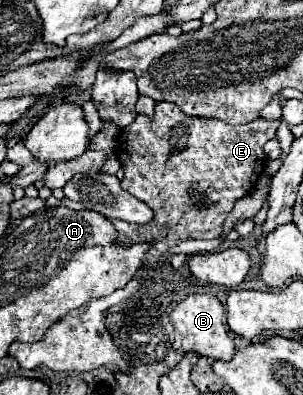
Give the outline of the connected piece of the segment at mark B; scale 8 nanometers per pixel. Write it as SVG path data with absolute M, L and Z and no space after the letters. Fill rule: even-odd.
M210 293L188 295L184 301L180 301L170 311L170 321L174 327L174 349L176 351L184 351L184 353L196 351L198 355L208 357L208 359L222 359L222 361L232 359L236 347L228 335L224 307L216 295L210 295Z

